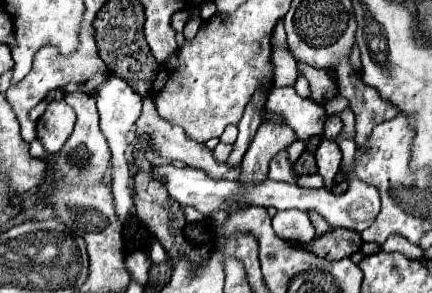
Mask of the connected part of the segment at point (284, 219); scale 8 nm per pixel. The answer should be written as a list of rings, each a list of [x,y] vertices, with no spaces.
[[[283,210],[273,216],[275,234],[293,244],[309,244],[315,238],[315,228],[309,220],[309,214],[303,210]]]

